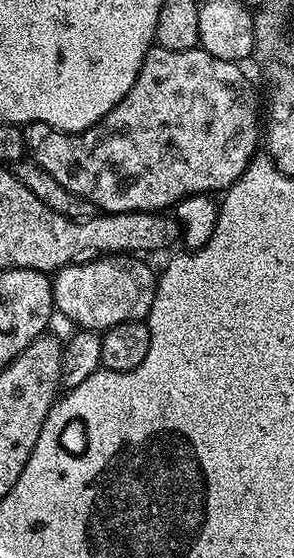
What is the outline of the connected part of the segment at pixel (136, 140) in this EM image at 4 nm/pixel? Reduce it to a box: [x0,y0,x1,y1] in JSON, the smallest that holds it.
[22,44,261,214]

